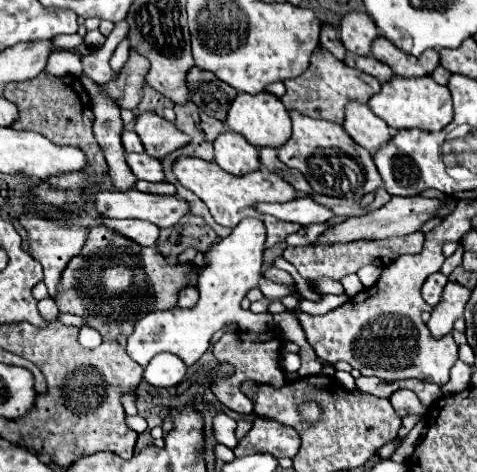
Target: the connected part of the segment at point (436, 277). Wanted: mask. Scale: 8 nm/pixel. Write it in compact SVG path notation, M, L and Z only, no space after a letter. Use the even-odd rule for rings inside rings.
M432 273L426 281L424 281L424 285L422 285L422 297L424 297L424 301L426 303L430 303L432 307L438 303L438 299L440 299L440 293L442 293L442 289L444 289L444 285L448 283L448 277L444 275L444 273Z

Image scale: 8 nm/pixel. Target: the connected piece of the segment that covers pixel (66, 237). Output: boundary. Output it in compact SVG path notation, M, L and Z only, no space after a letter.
M38 215L20 217L20 223L28 233L28 253L36 261L42 263L42 267L44 267L44 283L48 287L48 295L54 297L56 295L56 281L60 279L60 273L64 271L64 265L70 261L70 257L80 253L84 241L88 237L88 229L84 229L80 225L60 225L60 223L44 221Z

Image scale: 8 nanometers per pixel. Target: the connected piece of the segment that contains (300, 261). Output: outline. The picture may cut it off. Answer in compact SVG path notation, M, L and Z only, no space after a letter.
M416 231L416 233L410 233L408 237L360 239L360 241L350 241L350 243L316 243L316 245L308 245L308 247L286 247L282 255L298 269L298 273L306 281L316 281L320 277L340 281L344 275L356 273L362 265L374 263L374 265L386 267L404 253L420 253L424 247L424 239L426 239L426 235L422 231Z

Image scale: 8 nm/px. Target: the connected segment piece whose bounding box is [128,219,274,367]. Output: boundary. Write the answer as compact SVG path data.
M244 219L240 221L232 233L220 241L216 241L204 253L204 265L200 267L200 301L192 309L166 309L152 311L146 317L138 319L134 325L134 333L128 337L128 355L138 359L138 365L146 367L150 359L162 351L174 353L186 361L186 365L194 365L210 347L212 335L222 329L226 323L236 321L240 329L260 333L264 329L272 329L272 317L254 315L252 311L244 311L240 301L246 293L258 287L262 277L262 253L266 249L266 229L260 219Z

